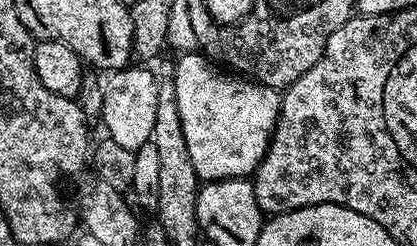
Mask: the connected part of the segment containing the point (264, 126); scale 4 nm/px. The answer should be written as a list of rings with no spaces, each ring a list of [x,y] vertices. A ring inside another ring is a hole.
[[[183,52],[178,58],[179,62],[174,63],[177,112],[181,112],[185,148],[189,148],[189,160],[193,160],[197,176],[203,182],[220,182],[223,178],[247,178],[254,175],[271,143],[271,133],[279,119],[280,91],[274,86],[264,86],[246,77],[224,72],[199,52]]]

